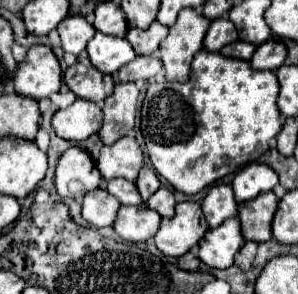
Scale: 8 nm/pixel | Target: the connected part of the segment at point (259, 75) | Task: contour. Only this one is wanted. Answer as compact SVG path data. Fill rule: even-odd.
M207 50L197 52L195 58L193 58L193 64L191 64L191 78L189 78L185 84L181 84L181 82L151 84L149 90L147 90L147 94L145 94L143 108L141 108L141 130L143 130L145 146L147 146L147 152L149 152L149 158L151 158L153 168L155 168L175 190L179 190L179 192L191 196L191 194L197 194L197 192L201 192L203 188L211 186L211 184L217 182L219 178L237 172L239 168L247 166L249 162L259 160L259 156L263 156L263 154L269 150L271 138L275 138L275 136L279 134L279 130L281 130L281 126L279 126L277 96L279 96L279 82L277 82L275 72L269 72L269 70L253 70L249 62L237 60L237 58L225 58L225 56L221 56L219 52L207 52Z

